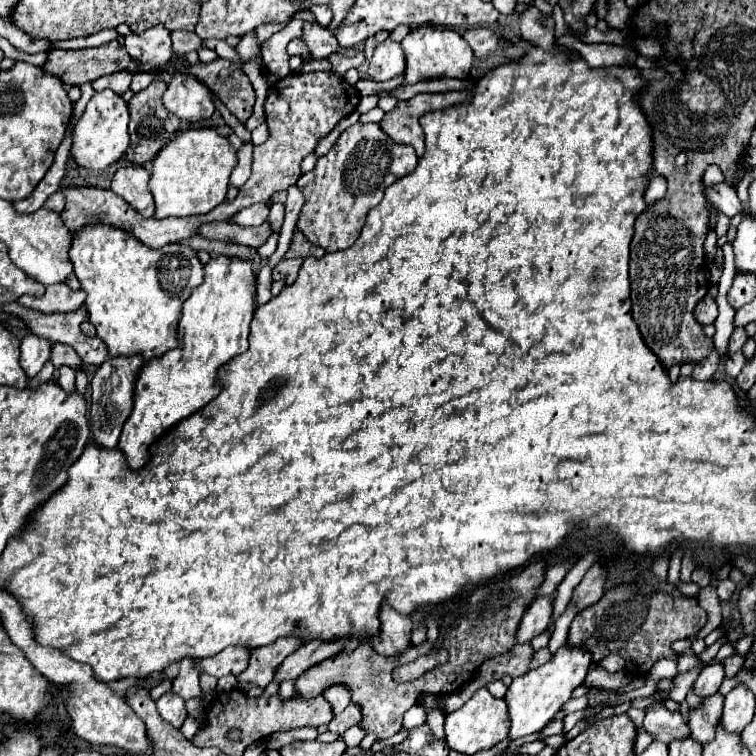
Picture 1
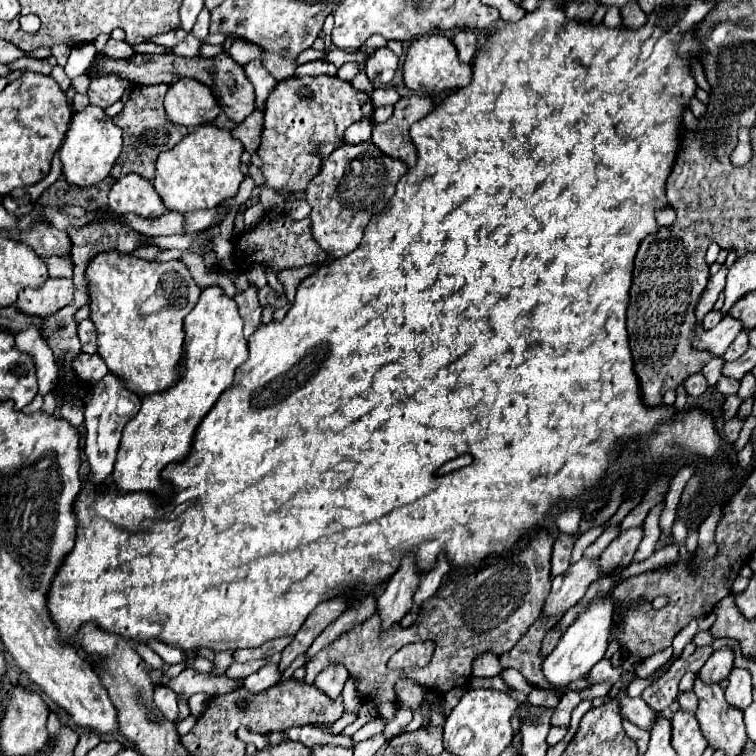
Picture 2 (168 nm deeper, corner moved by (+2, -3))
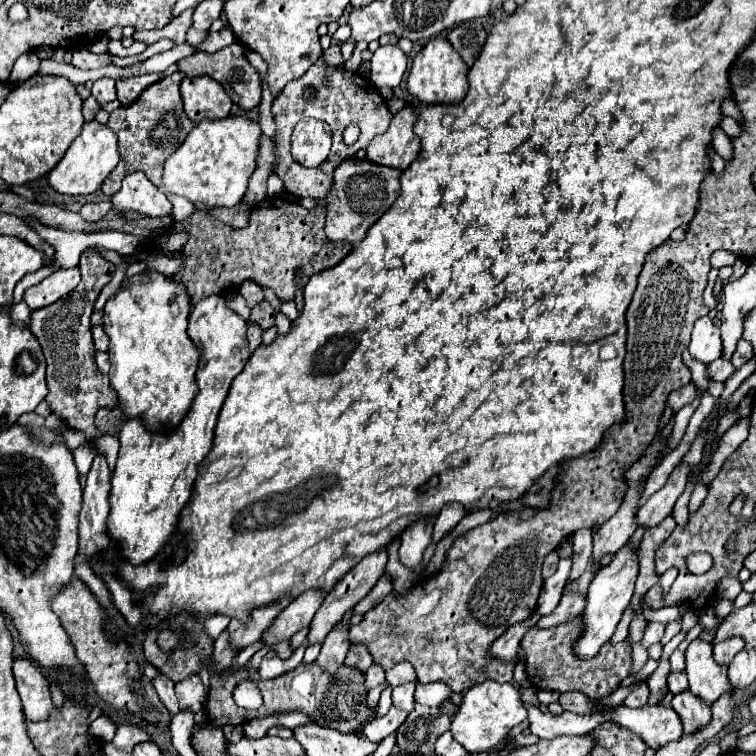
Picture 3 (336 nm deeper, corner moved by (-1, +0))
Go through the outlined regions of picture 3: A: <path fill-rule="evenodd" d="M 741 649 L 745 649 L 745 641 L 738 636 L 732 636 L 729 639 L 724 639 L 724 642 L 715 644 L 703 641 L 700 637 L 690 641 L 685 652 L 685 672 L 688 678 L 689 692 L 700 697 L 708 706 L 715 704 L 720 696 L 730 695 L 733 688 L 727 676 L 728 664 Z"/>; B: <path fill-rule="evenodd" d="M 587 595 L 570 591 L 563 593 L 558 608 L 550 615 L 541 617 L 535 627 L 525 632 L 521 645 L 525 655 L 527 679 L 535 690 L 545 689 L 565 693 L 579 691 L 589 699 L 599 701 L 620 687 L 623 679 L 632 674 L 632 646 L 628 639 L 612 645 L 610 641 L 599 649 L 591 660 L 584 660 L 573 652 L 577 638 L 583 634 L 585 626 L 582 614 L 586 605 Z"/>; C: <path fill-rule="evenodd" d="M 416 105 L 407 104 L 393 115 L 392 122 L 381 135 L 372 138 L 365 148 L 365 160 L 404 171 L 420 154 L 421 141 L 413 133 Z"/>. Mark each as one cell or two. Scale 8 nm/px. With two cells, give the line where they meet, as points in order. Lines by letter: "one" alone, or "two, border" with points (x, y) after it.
A: two, border (713, 644), (712, 656), (719, 663), (727, 665)
B: two, border (581, 615), (579, 613), (564, 622), (549, 627), (542, 628), (536, 626)
C: one

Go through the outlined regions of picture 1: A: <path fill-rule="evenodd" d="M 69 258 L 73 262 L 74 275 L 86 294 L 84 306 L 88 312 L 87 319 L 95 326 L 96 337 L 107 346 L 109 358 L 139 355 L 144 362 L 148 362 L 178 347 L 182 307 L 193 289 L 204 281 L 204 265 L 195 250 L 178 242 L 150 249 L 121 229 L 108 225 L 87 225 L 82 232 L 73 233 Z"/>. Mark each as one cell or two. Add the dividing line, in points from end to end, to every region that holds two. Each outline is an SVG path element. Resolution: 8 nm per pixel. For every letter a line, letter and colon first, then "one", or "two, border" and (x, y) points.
A: one

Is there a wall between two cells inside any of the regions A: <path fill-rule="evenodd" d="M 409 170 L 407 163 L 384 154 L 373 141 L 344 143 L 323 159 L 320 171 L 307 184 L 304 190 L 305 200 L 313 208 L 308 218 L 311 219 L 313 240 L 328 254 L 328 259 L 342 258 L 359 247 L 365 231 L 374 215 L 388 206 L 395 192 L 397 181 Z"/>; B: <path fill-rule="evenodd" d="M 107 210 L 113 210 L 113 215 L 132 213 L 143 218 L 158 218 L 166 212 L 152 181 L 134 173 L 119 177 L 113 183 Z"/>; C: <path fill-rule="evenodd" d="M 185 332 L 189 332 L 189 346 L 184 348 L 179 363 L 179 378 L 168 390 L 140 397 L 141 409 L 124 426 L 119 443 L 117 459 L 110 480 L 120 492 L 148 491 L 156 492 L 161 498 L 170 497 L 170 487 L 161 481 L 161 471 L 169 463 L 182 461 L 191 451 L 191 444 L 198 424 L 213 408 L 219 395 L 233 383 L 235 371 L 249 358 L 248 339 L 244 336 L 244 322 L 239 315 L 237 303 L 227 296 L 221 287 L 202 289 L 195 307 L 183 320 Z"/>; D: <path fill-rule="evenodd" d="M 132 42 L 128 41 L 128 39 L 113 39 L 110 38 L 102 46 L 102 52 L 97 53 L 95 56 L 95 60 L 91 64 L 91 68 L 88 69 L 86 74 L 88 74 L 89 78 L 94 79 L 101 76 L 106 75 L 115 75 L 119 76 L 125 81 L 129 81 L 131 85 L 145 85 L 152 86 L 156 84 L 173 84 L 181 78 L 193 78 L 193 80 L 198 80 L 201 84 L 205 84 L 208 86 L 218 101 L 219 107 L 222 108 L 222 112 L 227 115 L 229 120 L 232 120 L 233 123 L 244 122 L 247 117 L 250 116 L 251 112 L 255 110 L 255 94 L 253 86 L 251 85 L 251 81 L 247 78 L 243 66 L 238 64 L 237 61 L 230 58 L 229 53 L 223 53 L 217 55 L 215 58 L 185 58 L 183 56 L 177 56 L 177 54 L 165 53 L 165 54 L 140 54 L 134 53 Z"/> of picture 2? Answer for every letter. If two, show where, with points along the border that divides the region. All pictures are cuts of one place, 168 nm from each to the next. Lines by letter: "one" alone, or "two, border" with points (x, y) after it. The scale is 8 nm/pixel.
A: one
B: one
C: one
D: two, border (101, 52), (104, 57), (110, 58), (124, 58), (133, 53)

